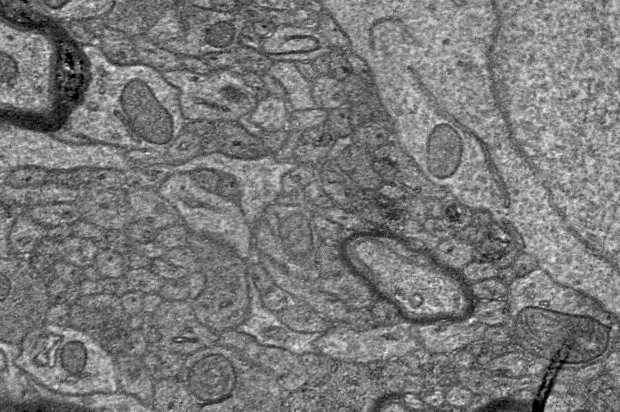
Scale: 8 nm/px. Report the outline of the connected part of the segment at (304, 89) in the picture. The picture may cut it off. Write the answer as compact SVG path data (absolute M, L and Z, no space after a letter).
M291 61L274 62L267 74L277 80L286 91L290 110L305 110L316 107L312 96L312 81L306 79Z

